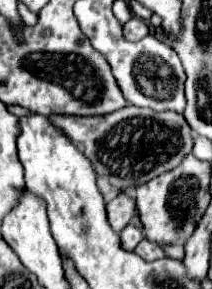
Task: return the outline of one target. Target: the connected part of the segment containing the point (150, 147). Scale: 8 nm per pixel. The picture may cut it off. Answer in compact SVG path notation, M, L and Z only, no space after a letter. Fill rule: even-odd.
M125 108L105 116L71 116L71 118L49 118L59 126L75 144L83 144L85 156L97 174L105 176L111 186L121 192L129 192L181 164L181 160L193 150L193 130L181 114L155 112L147 108Z

